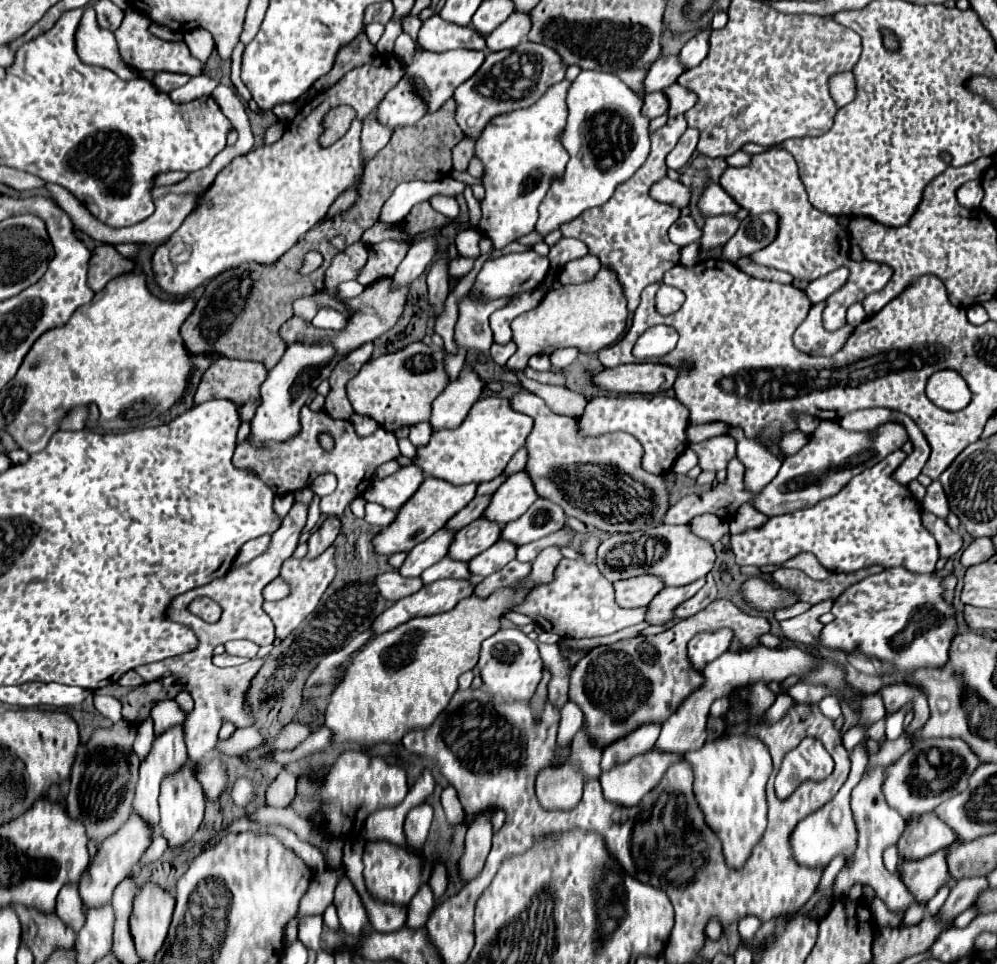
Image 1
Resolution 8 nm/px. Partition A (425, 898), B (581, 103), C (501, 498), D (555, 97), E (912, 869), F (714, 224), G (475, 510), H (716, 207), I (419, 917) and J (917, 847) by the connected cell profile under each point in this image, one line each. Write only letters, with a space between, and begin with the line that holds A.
A I
B
C
D
E
F
G
H
J

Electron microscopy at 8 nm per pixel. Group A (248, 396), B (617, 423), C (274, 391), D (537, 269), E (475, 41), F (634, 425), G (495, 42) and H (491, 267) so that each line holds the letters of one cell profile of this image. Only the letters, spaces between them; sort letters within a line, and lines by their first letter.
A
B F
C
D H
E
G

